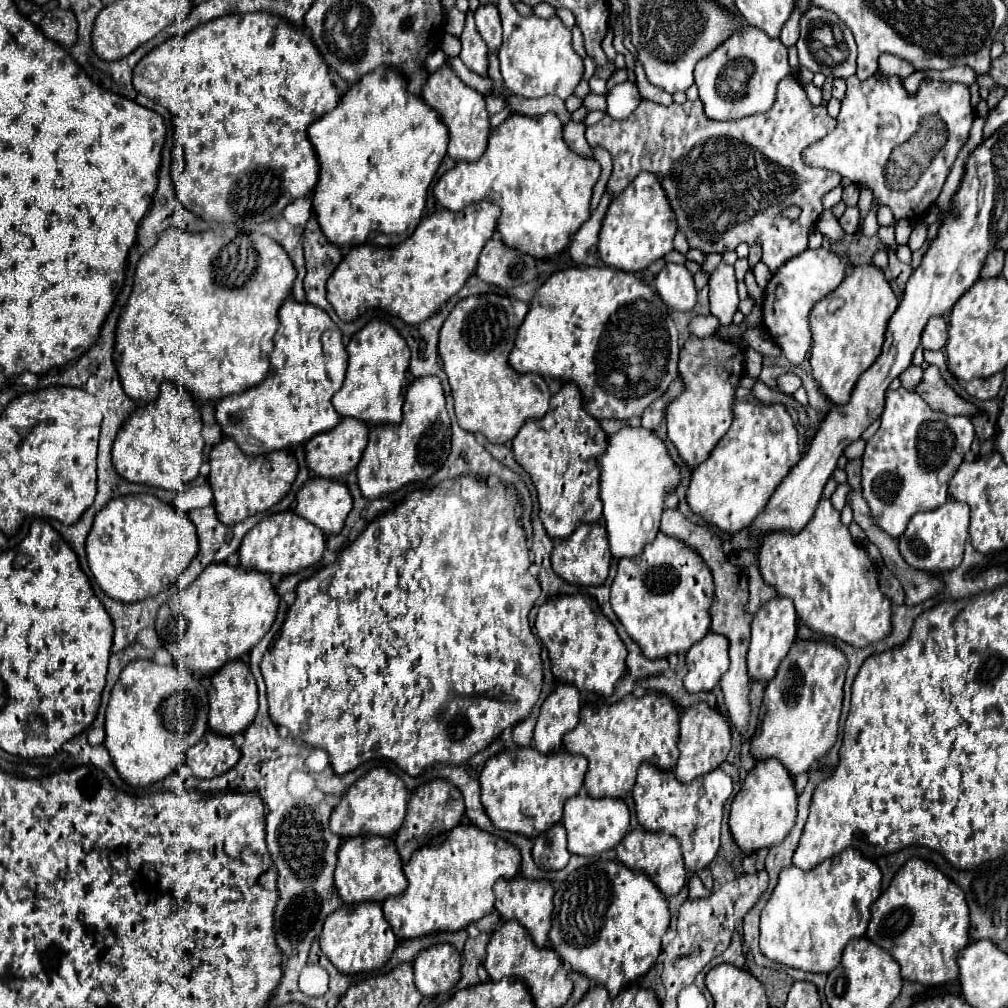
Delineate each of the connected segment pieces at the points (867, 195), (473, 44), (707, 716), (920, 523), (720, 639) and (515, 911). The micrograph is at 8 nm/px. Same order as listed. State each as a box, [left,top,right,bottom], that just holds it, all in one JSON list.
[[859,186,873,220],[459,12,489,76],[673,704,731,782],[899,500,969,572],[687,634,729,692],[495,878,553,946]]

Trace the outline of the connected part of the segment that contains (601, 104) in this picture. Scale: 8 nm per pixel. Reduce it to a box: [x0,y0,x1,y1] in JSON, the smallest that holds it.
[583,92,606,111]

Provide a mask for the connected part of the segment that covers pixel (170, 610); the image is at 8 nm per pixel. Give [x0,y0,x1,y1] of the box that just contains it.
[155,562,279,674]

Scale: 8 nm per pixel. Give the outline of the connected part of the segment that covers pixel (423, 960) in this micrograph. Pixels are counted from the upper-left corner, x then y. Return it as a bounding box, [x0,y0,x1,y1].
[413,944,461,996]

